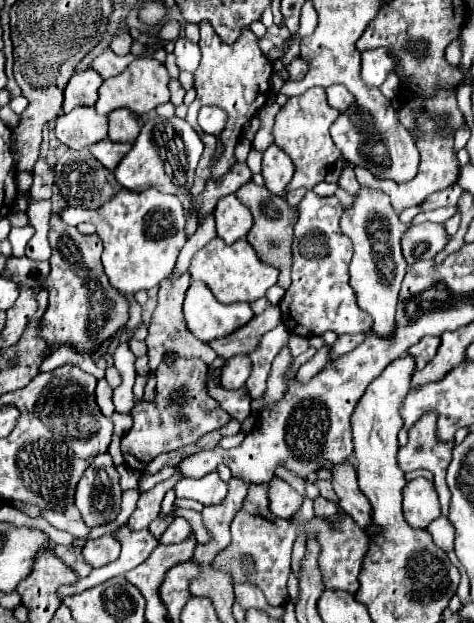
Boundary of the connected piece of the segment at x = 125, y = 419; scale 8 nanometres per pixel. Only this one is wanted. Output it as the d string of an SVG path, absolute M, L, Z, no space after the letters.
M114 412L112 415L113 431L119 436L123 436L133 425L133 419L130 413L120 414Z

